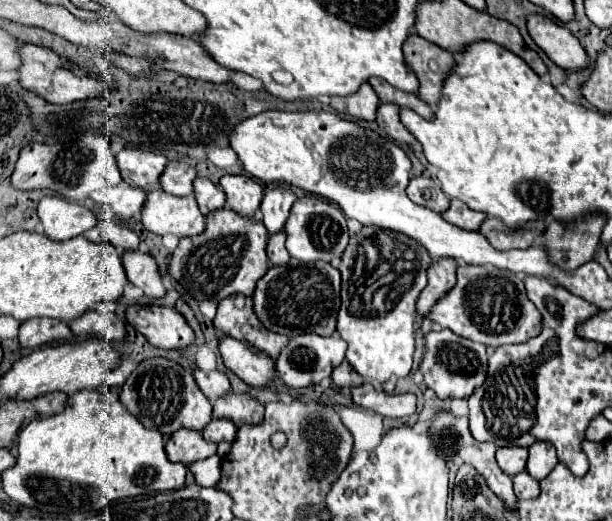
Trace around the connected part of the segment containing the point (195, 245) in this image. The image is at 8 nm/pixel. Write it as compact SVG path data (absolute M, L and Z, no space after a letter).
M221 208L207 216L207 228L199 236L183 238L171 256L169 272L171 276L191 292L195 300L223 300L231 294L253 296L255 282L269 270L267 266L267 246L269 232L263 222L255 218L245 218L233 210Z

